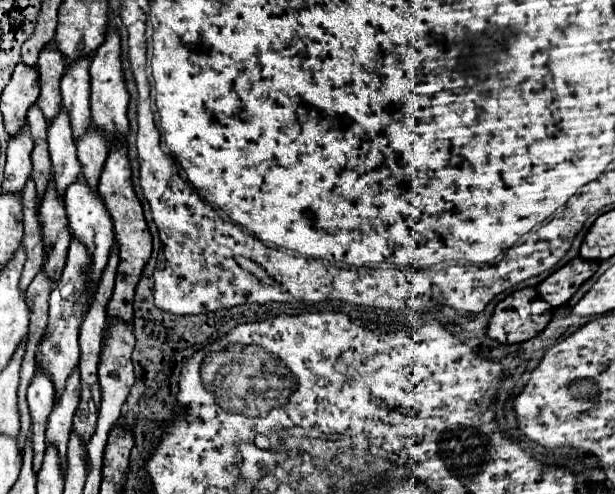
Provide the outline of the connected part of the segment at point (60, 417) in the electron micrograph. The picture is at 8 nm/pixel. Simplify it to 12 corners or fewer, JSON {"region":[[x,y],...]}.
{"region":[[69,374],[47,420],[47,442],[59,448],[61,468],[79,404],[81,378]]}

